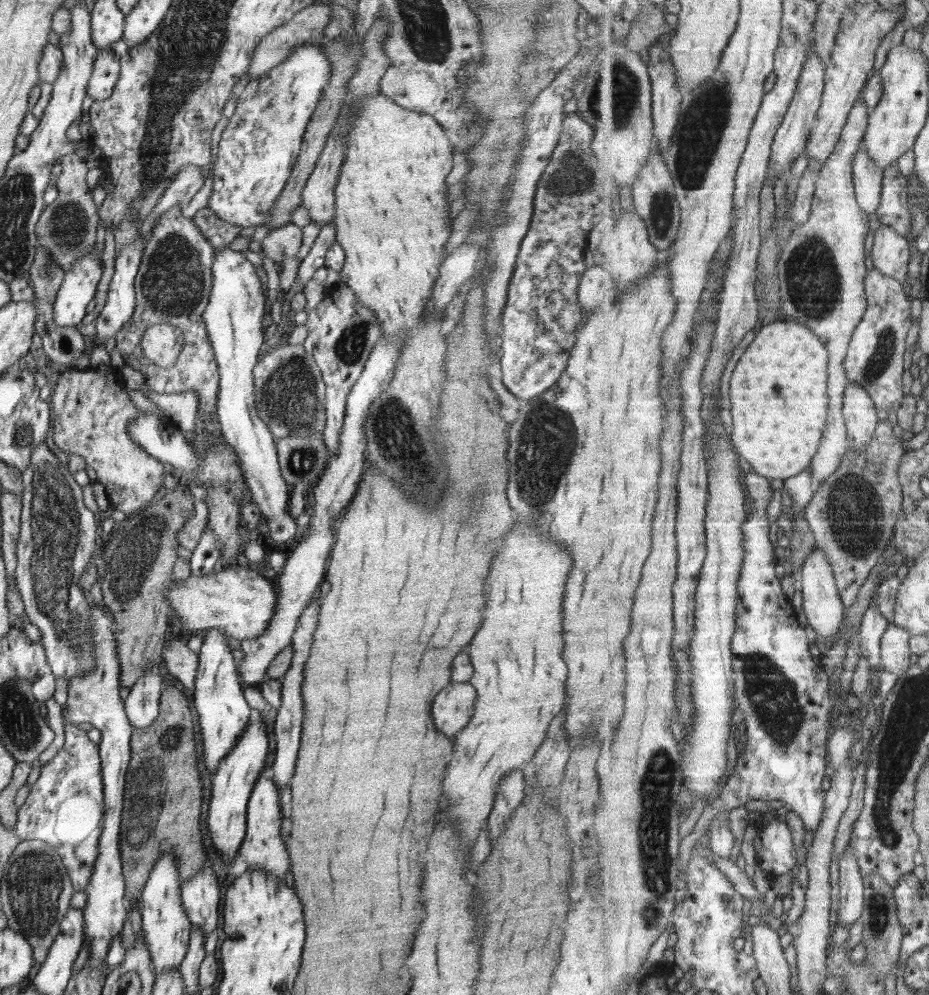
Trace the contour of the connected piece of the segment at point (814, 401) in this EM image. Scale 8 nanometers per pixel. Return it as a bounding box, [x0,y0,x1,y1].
[731,317,831,479]

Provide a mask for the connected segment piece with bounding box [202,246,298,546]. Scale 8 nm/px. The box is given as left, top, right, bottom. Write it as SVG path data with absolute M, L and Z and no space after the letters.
M230 246L224 250L215 250L214 260L212 262L212 290L209 296L209 302L206 310L202 312L202 319L206 323L208 338L214 349L216 363L219 366L219 394L217 401L217 426L221 430L221 436L224 437L230 449L240 458L240 466L244 472L244 482L250 490L252 502L260 509L260 515L266 519L268 532L274 542L278 544L292 545L292 539L296 536L296 520L290 516L288 510L291 504L290 487L286 484L281 475L279 466L276 438L270 433L263 420L256 415L254 405L254 382L253 369L259 362L258 357L263 355L265 349L265 335L263 326L263 315L265 312L264 293L262 291L265 281L259 271L246 259L241 251L234 251Z

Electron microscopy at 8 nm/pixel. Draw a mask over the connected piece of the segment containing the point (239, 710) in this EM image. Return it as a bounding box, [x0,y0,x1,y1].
[194,628,254,774]

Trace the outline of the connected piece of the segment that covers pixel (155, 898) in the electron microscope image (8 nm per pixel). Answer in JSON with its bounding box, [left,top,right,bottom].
[141,851,191,978]

